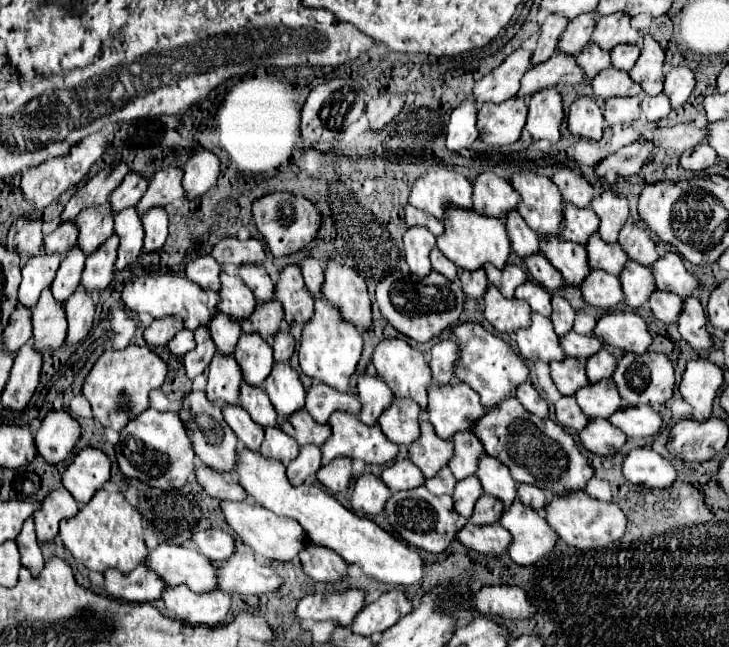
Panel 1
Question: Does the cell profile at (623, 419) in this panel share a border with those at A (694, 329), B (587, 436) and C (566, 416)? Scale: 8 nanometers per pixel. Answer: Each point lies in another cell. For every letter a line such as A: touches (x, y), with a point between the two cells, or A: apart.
A: apart
B: touches (617, 428)
C: apart

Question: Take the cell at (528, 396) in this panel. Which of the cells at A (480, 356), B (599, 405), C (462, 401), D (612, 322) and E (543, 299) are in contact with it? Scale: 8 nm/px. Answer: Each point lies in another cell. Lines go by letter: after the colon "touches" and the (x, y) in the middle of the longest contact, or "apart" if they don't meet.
A: touches (519, 384)
B: apart
C: apart
D: apart
E: apart

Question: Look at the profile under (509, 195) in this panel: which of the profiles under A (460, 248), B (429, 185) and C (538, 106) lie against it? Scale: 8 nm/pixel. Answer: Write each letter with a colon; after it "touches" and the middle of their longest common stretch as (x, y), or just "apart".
A: touches (486, 215)
B: touches (471, 196)
C: apart

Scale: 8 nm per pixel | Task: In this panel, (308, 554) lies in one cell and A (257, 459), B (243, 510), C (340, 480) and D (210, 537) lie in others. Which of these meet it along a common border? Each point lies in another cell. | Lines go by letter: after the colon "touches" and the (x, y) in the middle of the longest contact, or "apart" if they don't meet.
A: touches (330, 548)
B: touches (300, 550)
C: apart
D: apart

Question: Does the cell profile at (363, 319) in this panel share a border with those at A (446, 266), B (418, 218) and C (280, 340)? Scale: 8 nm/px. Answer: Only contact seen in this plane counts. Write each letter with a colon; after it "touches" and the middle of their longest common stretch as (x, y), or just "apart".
A: apart
B: apart
C: apart

